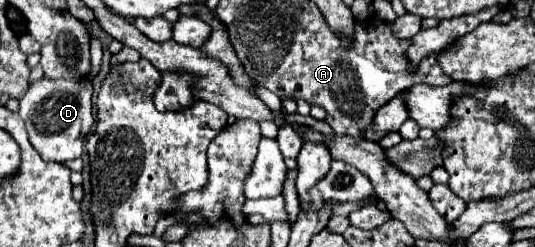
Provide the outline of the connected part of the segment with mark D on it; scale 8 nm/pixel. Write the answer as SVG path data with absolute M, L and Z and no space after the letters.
M91 39L91 71L85 79L47 79L41 77L23 95L19 101L19 117L25 121L29 141L43 161L63 163L69 159L77 159L83 153L85 137L93 127L91 113L91 95L93 95L93 79L101 69L103 49L99 39Z

